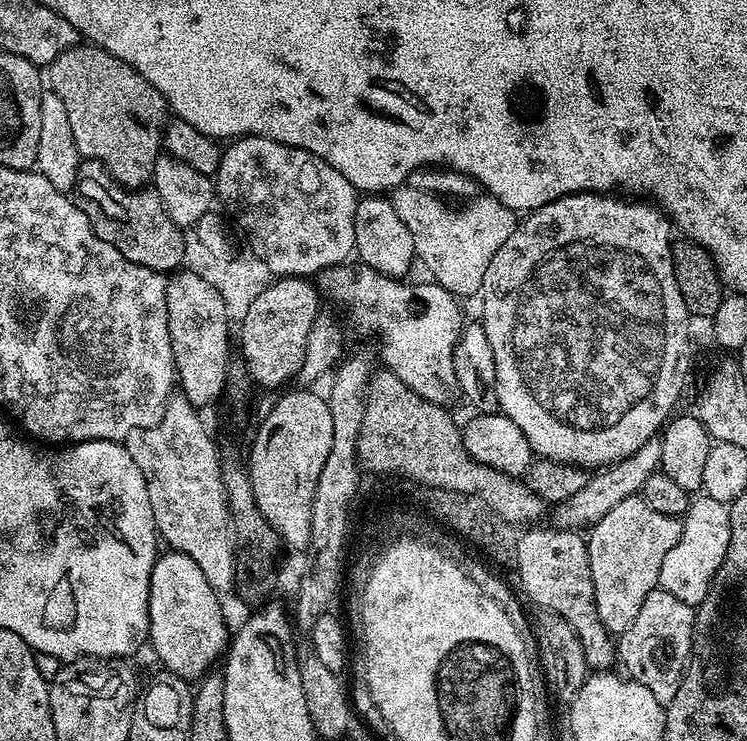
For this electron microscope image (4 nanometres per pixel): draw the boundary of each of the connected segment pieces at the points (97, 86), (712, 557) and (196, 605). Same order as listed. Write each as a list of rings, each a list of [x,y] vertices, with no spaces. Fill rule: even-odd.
[[[81,42],[75,48],[58,54],[58,58],[46,68],[46,84],[62,98],[66,114],[70,117],[70,130],[74,134],[74,146],[78,146],[81,157],[97,160],[120,185],[129,190],[140,190],[153,179],[156,160],[162,154],[164,126],[170,119],[168,103],[122,58],[114,58],[105,48],[97,48],[91,42]]]
[[[700,494],[689,503],[682,517],[684,529],[678,546],[666,554],[662,561],[662,574],[659,587],[665,588],[674,598],[687,604],[698,606],[708,597],[712,589],[712,580],[718,574],[726,554],[730,550],[730,514],[729,505],[718,502],[718,498]]]
[[[171,550],[157,555],[150,574],[148,595],[148,639],[167,671],[186,681],[196,682],[213,669],[216,659],[225,655],[230,628],[224,621],[224,608],[216,589],[206,582],[206,574],[194,558]]]

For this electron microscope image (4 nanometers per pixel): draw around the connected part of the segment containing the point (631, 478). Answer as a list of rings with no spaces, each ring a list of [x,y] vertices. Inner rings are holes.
[[[653,438],[647,440],[633,456],[627,456],[625,460],[617,461],[607,468],[589,475],[586,486],[582,486],[582,490],[578,490],[578,494],[574,494],[574,498],[566,498],[551,509],[551,527],[569,530],[591,529],[592,525],[602,518],[606,518],[606,514],[610,514],[610,510],[614,510],[614,506],[618,506],[618,502],[643,493],[646,478],[650,478],[650,474],[658,471],[661,458],[662,446],[659,439]]]

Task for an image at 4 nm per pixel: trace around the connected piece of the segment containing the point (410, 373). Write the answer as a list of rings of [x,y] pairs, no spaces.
[[[345,262],[342,264],[335,264],[332,268],[327,268],[325,272],[319,273],[318,276],[318,288],[321,293],[333,296],[340,304],[345,304],[348,307],[348,316],[352,319],[352,324],[361,332],[364,336],[376,335],[380,339],[380,356],[384,359],[383,367],[389,372],[393,372],[398,378],[402,378],[402,382],[406,382],[406,386],[410,390],[414,390],[414,394],[418,394],[422,398],[426,398],[430,402],[435,404],[443,404],[445,406],[451,405],[452,399],[457,399],[458,389],[456,386],[456,375],[454,374],[454,348],[460,337],[460,332],[464,329],[466,323],[466,317],[464,317],[464,312],[460,309],[461,301],[457,297],[453,296],[451,292],[447,292],[442,285],[435,282],[427,282],[428,284],[404,284],[403,279],[393,278],[390,276],[384,276],[378,270],[373,268],[365,268],[363,266],[355,266],[356,268],[351,268],[351,263]]]

